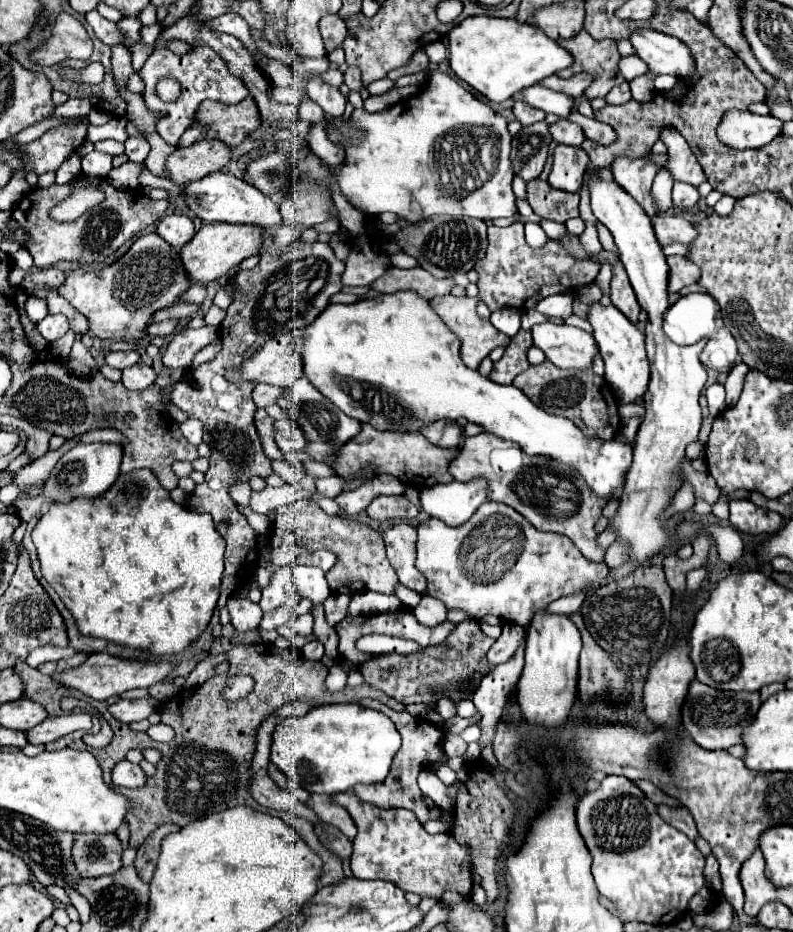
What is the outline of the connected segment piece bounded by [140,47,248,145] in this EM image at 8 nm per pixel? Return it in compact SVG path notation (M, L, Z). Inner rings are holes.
M194 47L192 53L178 57L168 49L162 51L154 51L144 67L140 69L140 77L146 79L146 97L144 103L146 107L160 115L160 119L156 121L156 131L158 135L168 143L168 145L176 145L178 139L182 137L182 133L194 123L194 111L198 109L198 105L206 99L212 101L222 101L222 103L240 103L246 95L248 89L244 87L244 83L240 79L236 79L224 65L224 61L210 49L210 47ZM170 77L176 79L180 83L180 97L174 101L162 101L156 93L156 85L160 79Z

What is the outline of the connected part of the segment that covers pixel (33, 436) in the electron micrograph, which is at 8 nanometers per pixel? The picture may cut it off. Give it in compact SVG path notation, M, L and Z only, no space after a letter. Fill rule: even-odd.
M8 417L8 423L12 423L12 427L22 429L22 431L26 433L28 443L26 443L24 453L30 455L32 461L38 459L38 457L42 457L42 455L48 451L48 439L52 437L48 431L44 431L44 429L40 429L40 427L34 427L34 425L30 425L28 421L16 419L16 417Z

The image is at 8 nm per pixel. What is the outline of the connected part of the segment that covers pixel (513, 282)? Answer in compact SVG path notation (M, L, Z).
M586 183L582 185L579 194L580 217L586 223L586 229L580 235L580 245L588 253L586 259L576 259L570 251L564 249L560 241L554 241L554 239L546 241L546 245L540 249L532 249L524 239L522 221L514 221L508 227L496 227L496 225L488 227L488 241L490 241L488 253L482 261L476 262L474 269L478 273L479 294L477 298L484 301L490 311L496 311L502 307L514 307L512 303L516 303L516 309L532 309L538 301L544 299L544 295L548 297L554 293L572 291L576 287L596 281L598 271L600 271L600 263L596 255L602 249L598 241L598 231L596 231L598 219L592 213Z

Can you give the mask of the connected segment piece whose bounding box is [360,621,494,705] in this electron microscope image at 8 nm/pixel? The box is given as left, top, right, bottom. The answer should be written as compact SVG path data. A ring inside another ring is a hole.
M464 621L456 625L452 635L444 641L440 647L428 647L420 653L412 655L398 655L398 653L388 653L380 655L378 659L370 659L360 665L360 673L366 679L368 685L374 689L384 691L388 697L408 705L408 703L436 703L438 697L448 695L452 701L466 699L470 693L468 681L474 671L478 671L484 663L486 651L494 639L486 637L478 621Z

